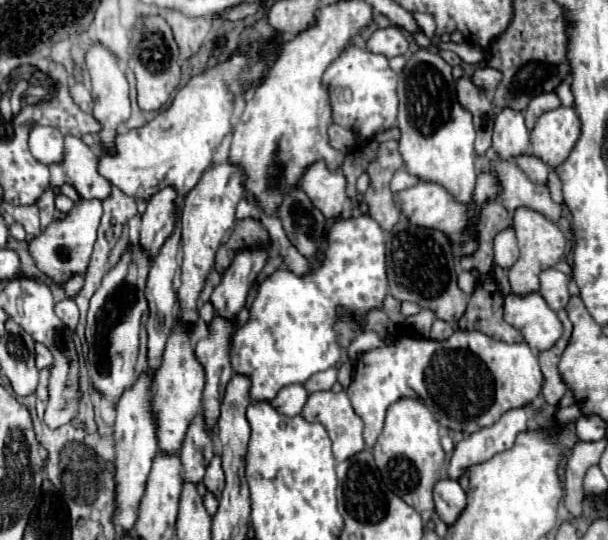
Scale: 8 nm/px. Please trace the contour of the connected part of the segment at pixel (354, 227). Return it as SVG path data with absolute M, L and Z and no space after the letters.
M338 219L328 233L328 247L324 251L320 267L308 273L308 277L296 277L286 269L278 269L276 273L272 273L258 289L258 295L250 307L248 323L242 325L232 339L232 371L250 379L250 403L272 401L282 387L304 383L310 375L334 367L342 357L342 349L334 333L336 307L348 307L354 319L360 321L370 309L382 307L386 293L388 281L384 257L384 231L372 219Z

